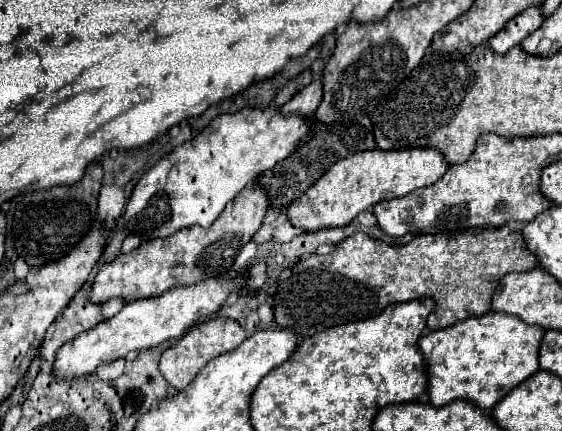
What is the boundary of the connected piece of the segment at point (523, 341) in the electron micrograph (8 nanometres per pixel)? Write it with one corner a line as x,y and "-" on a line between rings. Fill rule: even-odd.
494,311
422,335
418,347
426,363
430,405
442,407
454,399
464,399
482,411
490,411
510,389
538,371
538,347
542,335
544,329

